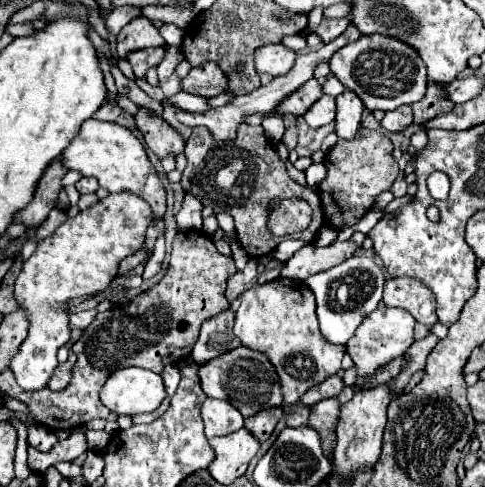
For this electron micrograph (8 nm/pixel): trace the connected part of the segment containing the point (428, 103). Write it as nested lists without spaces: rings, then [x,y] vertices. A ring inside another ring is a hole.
[[[428,82],[426,96],[420,102],[412,104],[412,112],[414,112],[414,122],[416,124],[422,124],[422,122],[426,122],[430,118],[436,118],[438,114],[444,114],[444,112],[452,110],[454,102],[448,100],[446,96],[442,96],[438,88],[446,88],[446,86],[438,84],[438,82]]]

